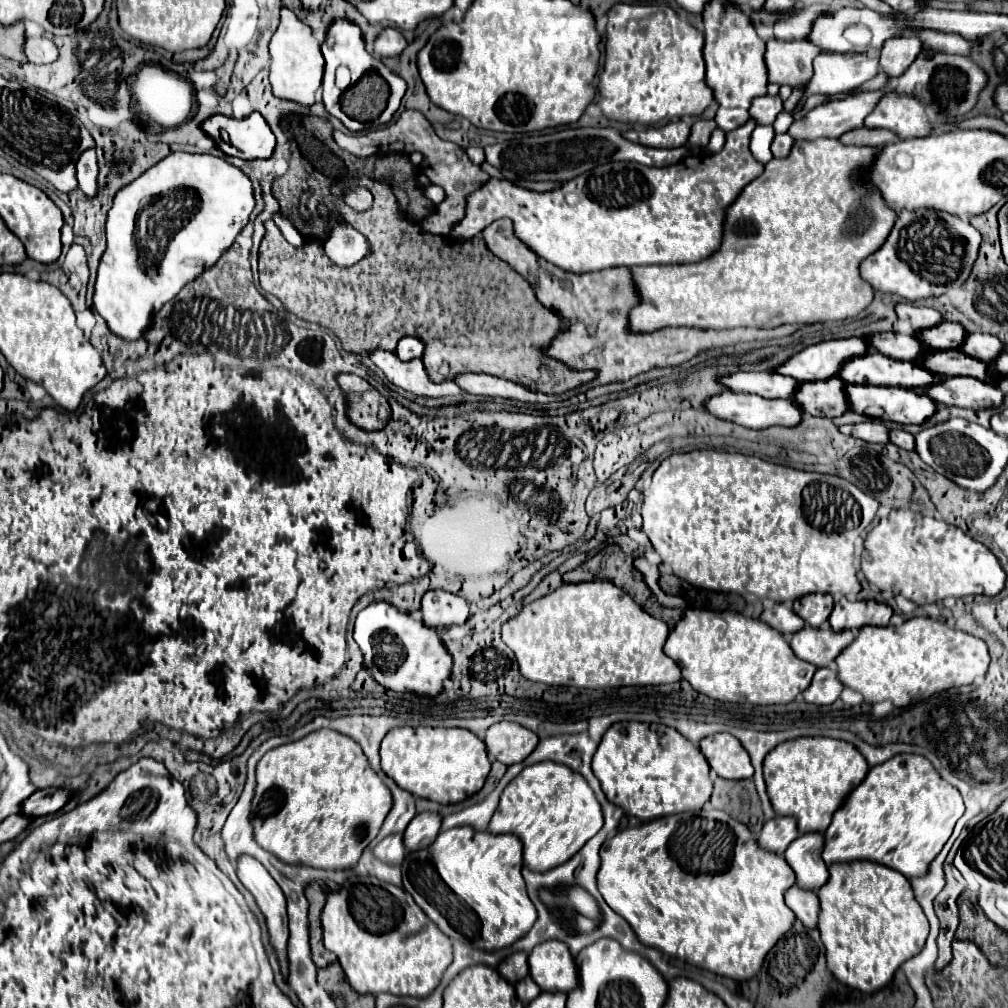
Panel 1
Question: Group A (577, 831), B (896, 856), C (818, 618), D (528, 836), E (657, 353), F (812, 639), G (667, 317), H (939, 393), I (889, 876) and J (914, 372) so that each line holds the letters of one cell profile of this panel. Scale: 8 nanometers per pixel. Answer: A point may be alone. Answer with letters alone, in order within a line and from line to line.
A D
B
C
E
F
G
H
I
J

